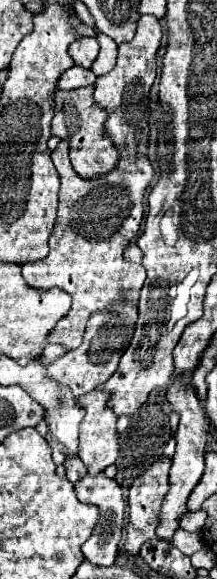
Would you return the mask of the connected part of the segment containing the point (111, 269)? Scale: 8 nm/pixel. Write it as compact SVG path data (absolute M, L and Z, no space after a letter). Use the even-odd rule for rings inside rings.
M141 16L135 38L119 46L119 58L115 68L109 74L99 76L95 82L95 102L101 108L107 108L109 112L105 130L117 146L119 168L109 172L107 176L83 180L75 174L69 162L67 140L61 140L59 146L51 152L53 164L61 178L59 210L53 234L49 238L51 250L45 260L25 264L23 278L33 288L49 290L57 286L71 294L73 306L69 314L49 334L49 342L61 344L67 350L73 350L81 344L85 324L93 312L107 308L117 296L125 296L127 302L137 304L139 290L145 282L143 264L123 260L123 250L139 232L143 220L143 196L155 174L147 158L149 106L145 104L147 94L157 76L155 58L161 40L161 22L155 16Z

